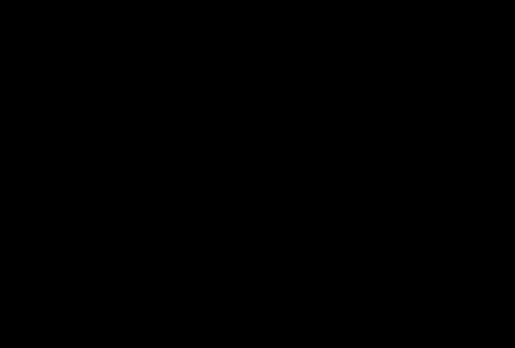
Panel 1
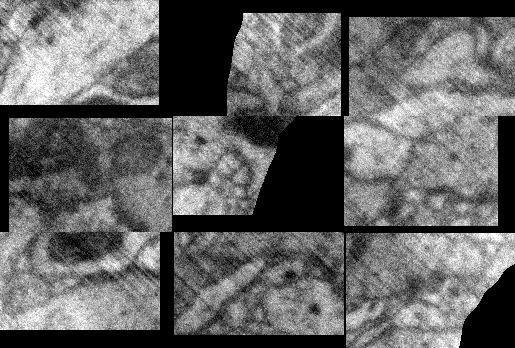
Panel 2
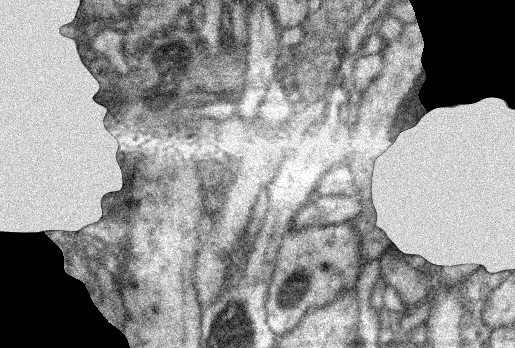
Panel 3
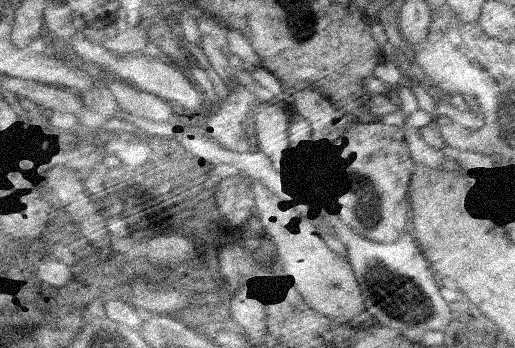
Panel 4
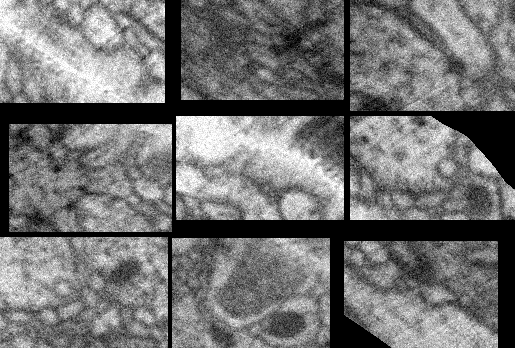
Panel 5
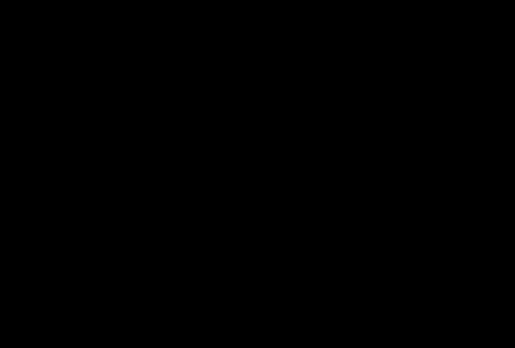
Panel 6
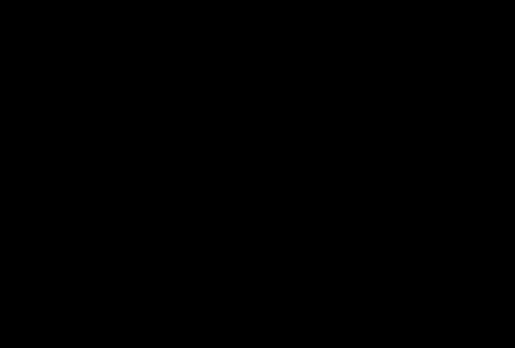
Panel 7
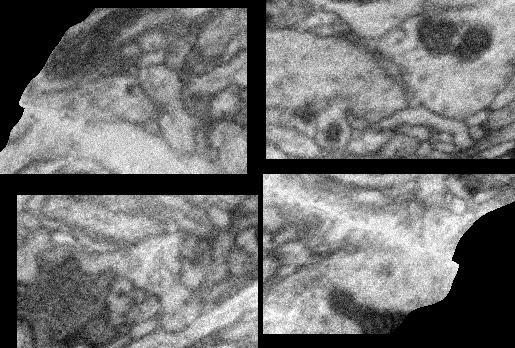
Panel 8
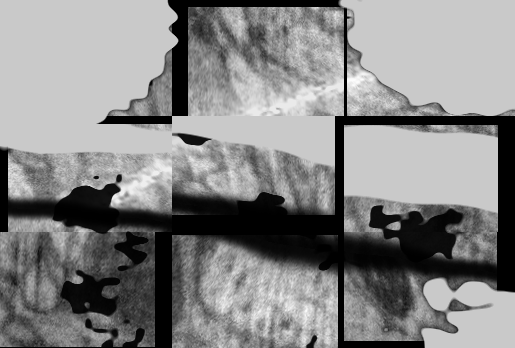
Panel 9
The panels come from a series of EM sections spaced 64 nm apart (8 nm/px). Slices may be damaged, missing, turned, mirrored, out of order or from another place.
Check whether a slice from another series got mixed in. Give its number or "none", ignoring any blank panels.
5

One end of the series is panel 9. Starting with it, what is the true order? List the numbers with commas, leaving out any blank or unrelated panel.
9, 2, 3, 4, 8

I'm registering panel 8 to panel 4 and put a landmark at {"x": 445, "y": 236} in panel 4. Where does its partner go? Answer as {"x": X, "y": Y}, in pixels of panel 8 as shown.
{"x": 347, "y": 69}

